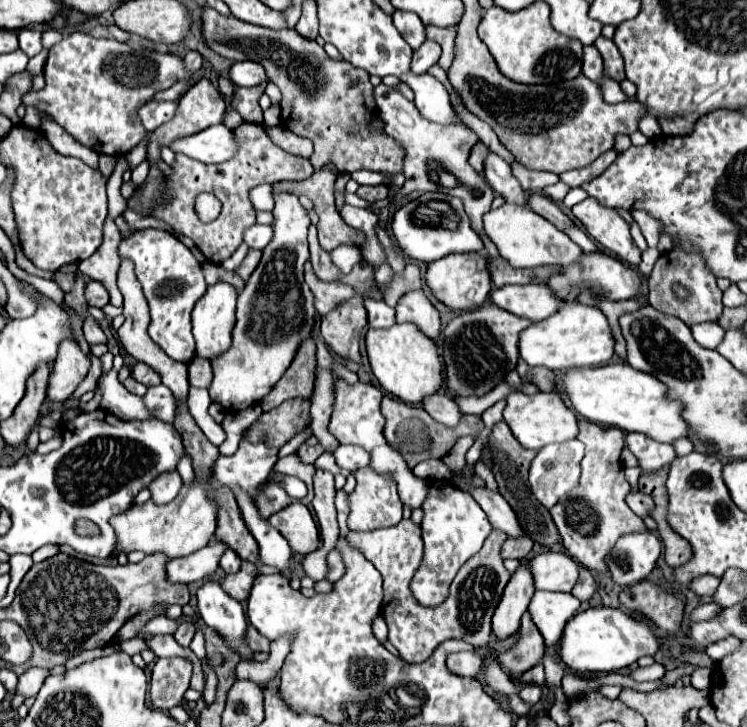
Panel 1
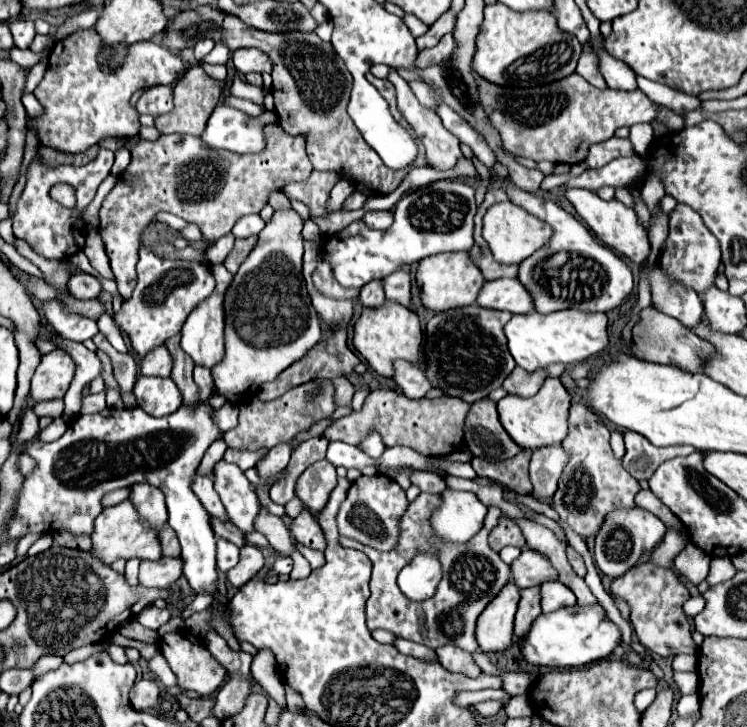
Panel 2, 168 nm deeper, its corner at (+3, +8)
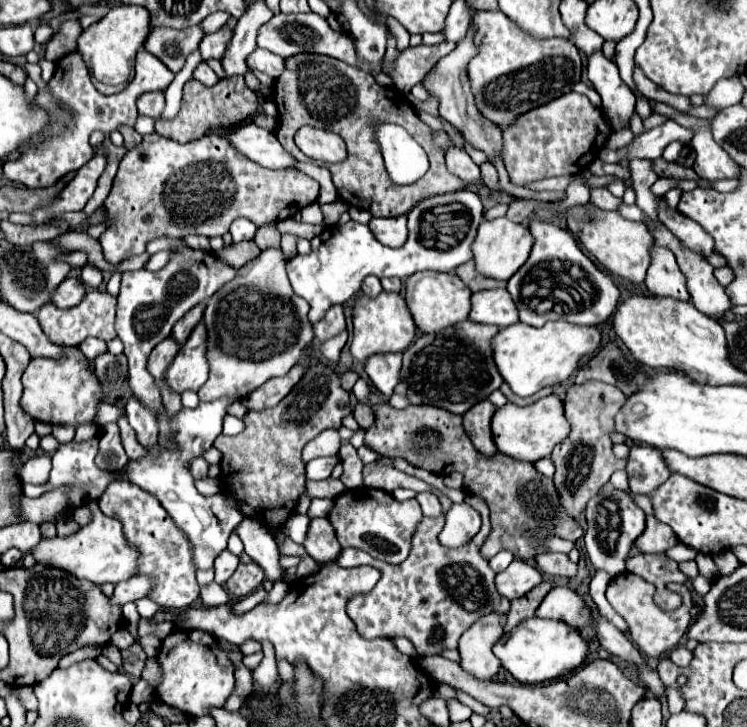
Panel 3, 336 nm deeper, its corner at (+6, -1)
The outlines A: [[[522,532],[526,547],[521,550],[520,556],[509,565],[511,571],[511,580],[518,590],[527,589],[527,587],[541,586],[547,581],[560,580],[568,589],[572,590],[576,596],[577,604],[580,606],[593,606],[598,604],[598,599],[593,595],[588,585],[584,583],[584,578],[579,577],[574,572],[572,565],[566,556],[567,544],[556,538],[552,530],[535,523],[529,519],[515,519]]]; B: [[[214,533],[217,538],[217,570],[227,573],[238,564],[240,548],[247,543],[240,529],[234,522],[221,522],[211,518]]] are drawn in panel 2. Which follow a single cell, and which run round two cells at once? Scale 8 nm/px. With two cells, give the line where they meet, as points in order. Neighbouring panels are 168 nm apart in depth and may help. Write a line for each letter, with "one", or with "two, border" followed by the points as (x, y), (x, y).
A: two, border (526, 547), (540, 552), (555, 569), (558, 579)
B: two, border (217, 538), (229, 540), (239, 548)

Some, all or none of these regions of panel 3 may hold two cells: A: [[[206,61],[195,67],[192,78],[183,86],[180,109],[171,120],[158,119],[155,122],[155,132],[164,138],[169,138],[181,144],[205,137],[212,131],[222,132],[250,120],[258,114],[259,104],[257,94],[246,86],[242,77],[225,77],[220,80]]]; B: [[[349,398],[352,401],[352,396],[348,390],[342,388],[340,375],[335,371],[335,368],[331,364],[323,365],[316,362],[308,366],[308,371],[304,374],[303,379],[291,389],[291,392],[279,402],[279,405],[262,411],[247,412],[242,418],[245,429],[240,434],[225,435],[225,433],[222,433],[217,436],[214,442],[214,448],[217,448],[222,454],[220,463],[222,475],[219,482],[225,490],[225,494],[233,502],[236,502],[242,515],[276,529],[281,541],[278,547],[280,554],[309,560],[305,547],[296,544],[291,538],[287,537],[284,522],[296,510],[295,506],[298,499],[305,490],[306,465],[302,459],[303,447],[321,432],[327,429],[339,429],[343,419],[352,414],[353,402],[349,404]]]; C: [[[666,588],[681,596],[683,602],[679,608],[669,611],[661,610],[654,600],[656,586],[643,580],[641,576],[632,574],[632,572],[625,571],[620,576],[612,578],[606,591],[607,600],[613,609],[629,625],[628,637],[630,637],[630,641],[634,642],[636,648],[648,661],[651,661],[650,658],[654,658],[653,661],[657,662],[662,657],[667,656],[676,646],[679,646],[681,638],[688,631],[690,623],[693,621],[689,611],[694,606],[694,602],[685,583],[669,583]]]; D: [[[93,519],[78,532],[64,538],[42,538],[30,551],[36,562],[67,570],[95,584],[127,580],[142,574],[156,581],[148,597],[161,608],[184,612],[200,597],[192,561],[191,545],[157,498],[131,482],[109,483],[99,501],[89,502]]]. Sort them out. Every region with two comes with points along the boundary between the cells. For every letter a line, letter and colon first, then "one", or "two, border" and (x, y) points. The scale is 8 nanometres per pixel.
A: two, border (192, 77), (210, 86), (219, 80)
B: one
C: one
D: two, border (98, 501), (98, 507), (120, 522), (124, 538), (138, 550), (138, 573)

